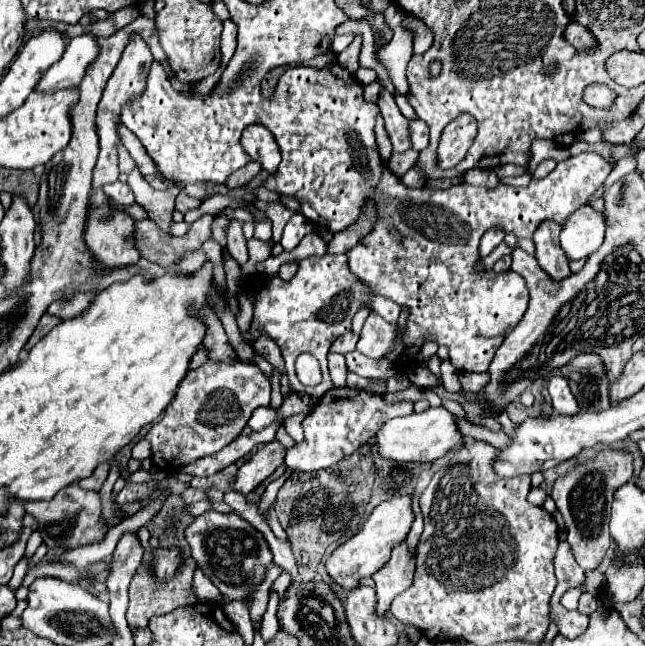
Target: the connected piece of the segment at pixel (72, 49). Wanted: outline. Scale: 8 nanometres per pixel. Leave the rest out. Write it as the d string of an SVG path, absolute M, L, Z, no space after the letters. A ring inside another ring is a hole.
M78 35L68 39L66 51L56 65L52 65L36 85L40 93L56 93L60 89L78 87L88 65L98 55L98 43L94 35Z

